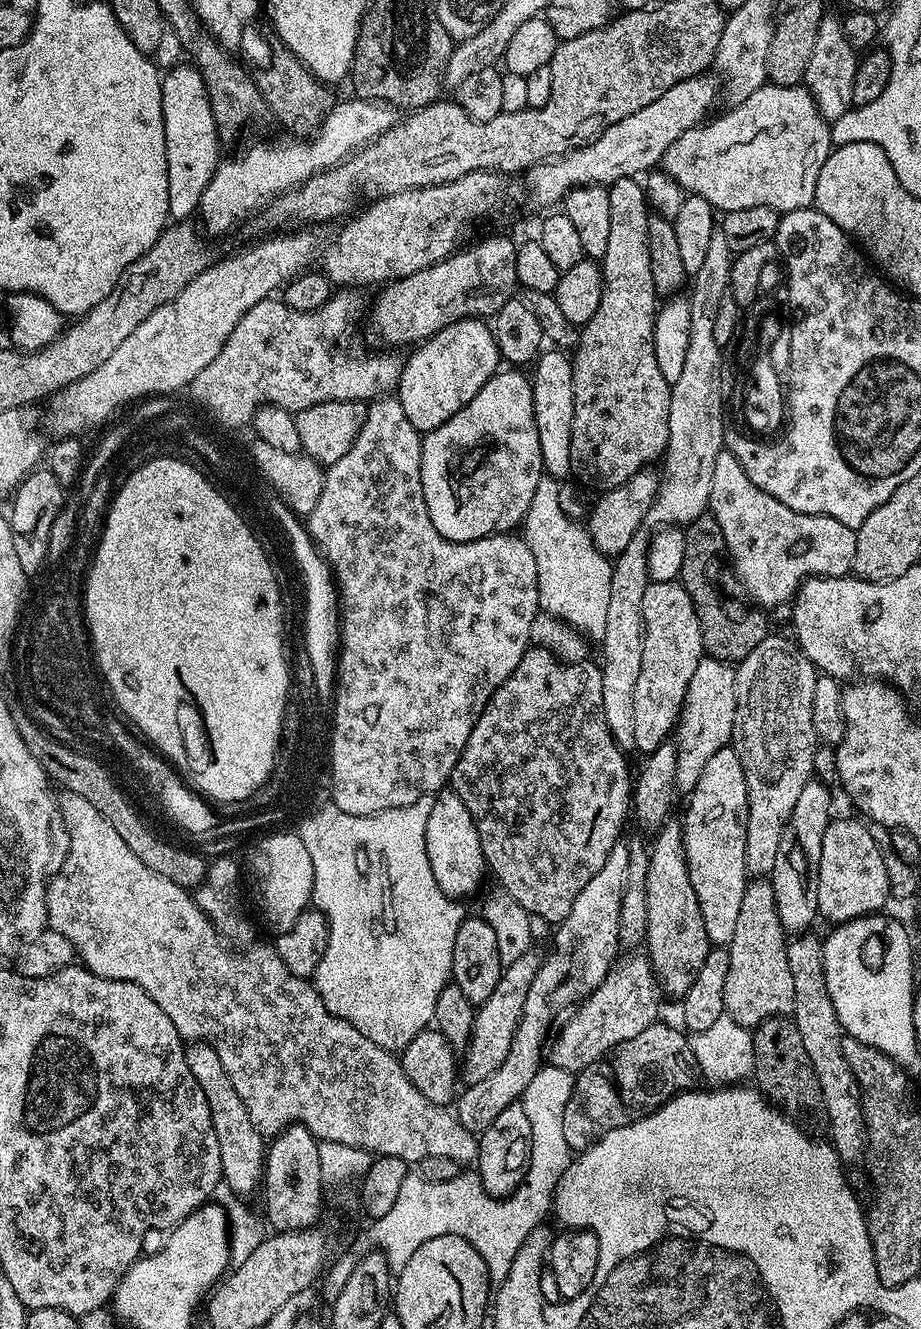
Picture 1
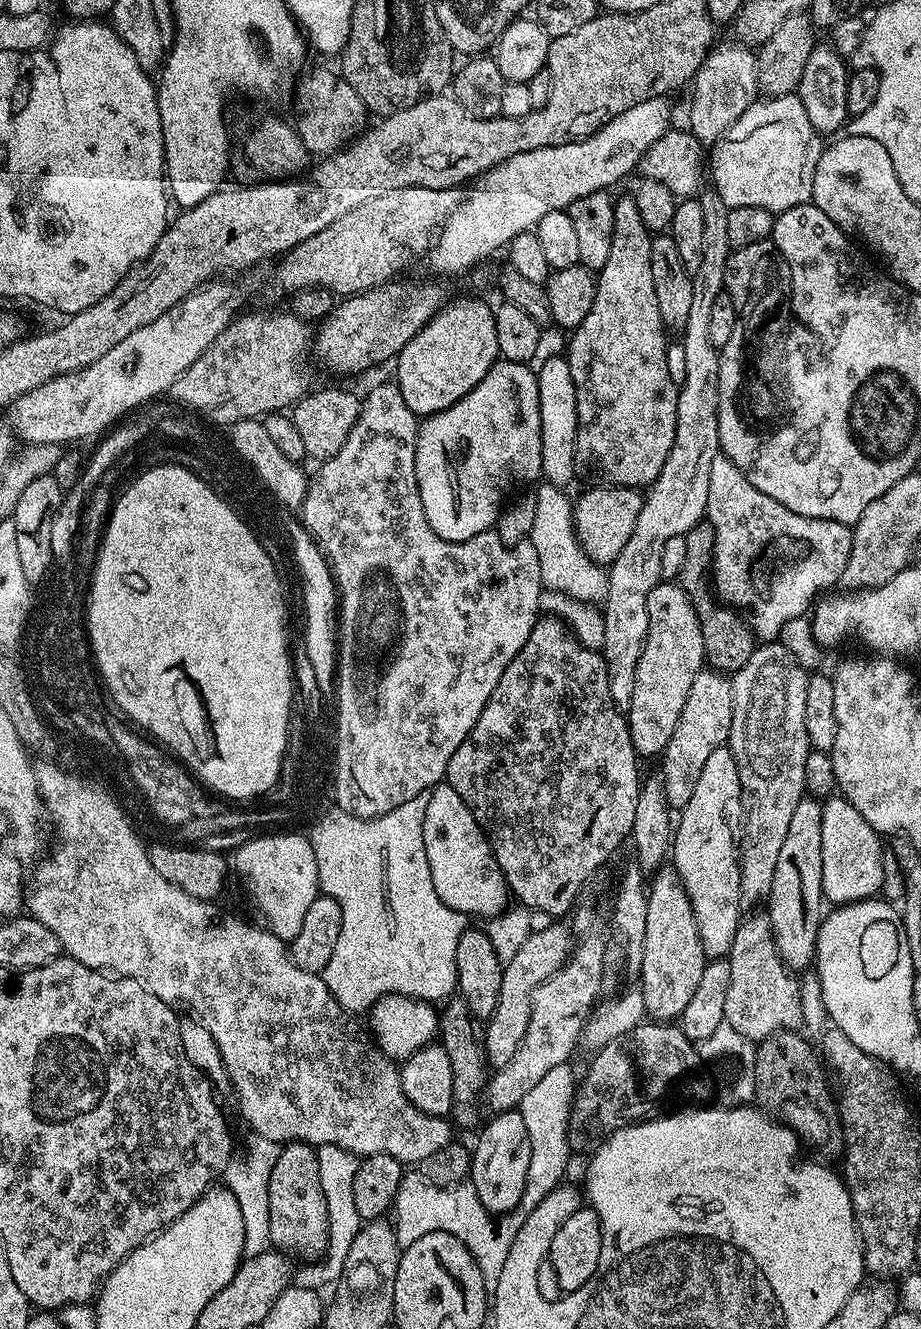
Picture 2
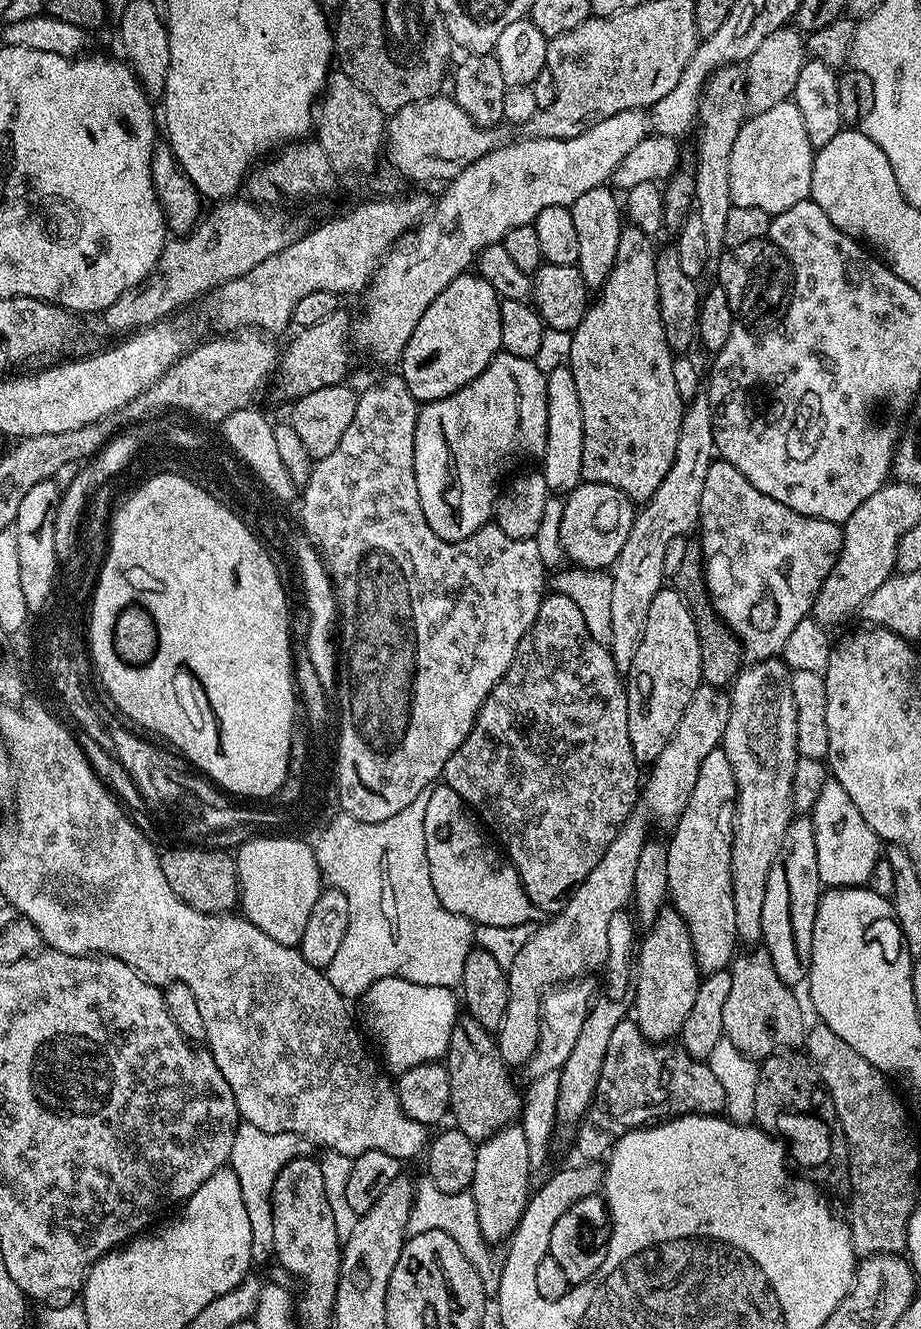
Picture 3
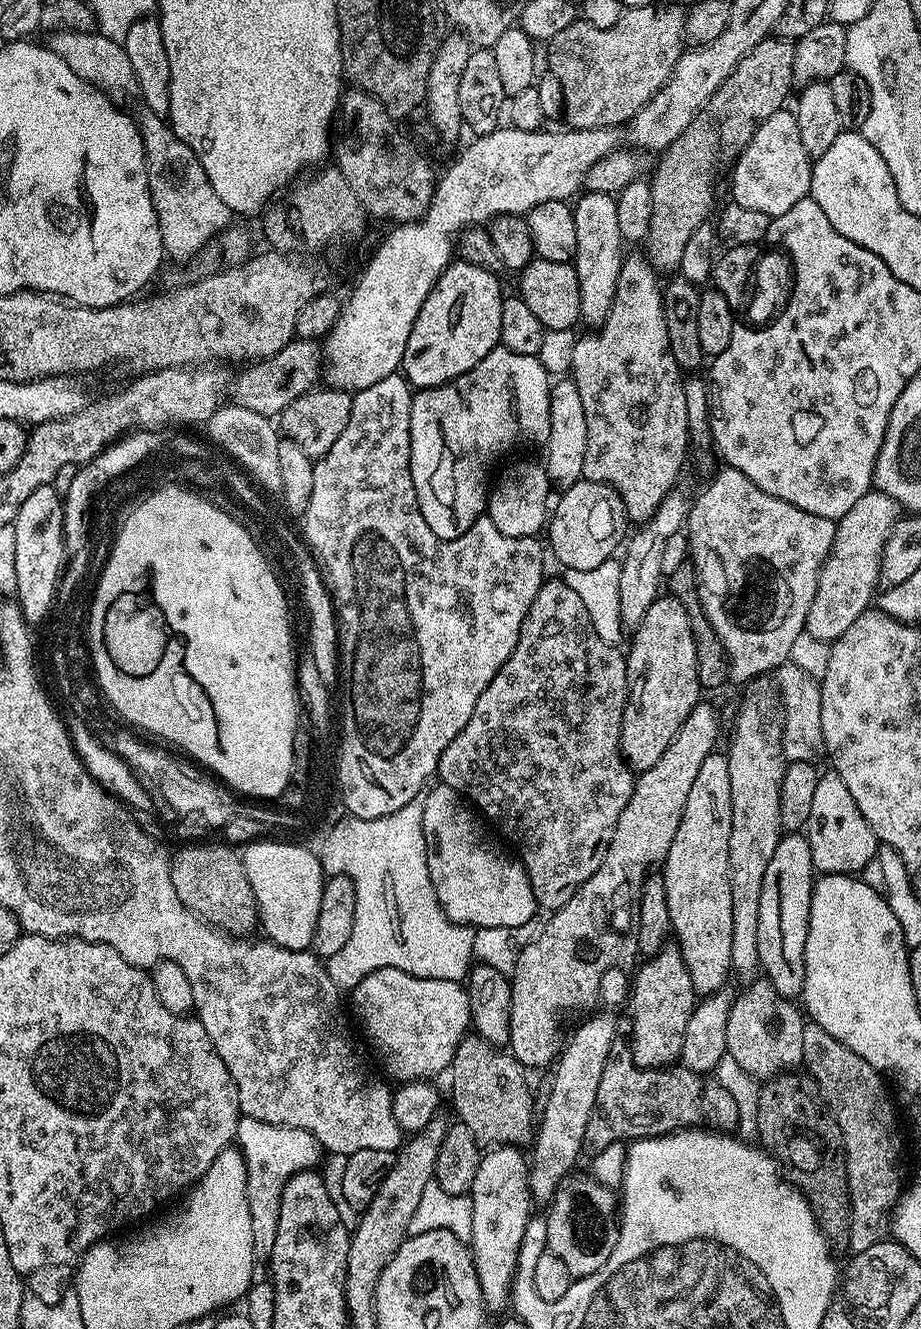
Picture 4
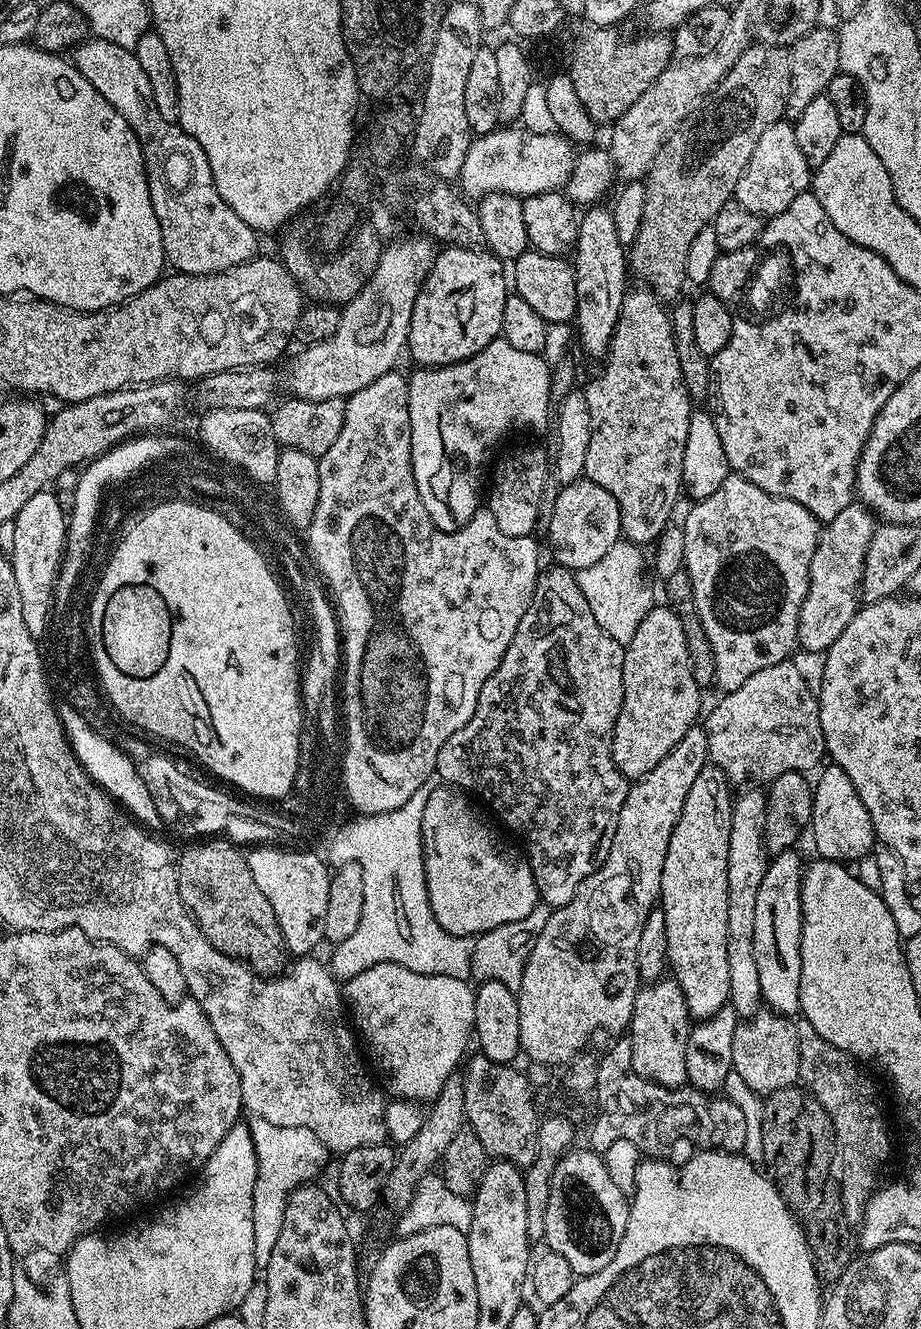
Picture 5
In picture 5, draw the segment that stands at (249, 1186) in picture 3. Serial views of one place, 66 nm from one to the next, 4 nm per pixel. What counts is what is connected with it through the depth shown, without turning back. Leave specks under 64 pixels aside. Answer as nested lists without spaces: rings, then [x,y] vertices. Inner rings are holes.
[[[261,1123],[258,1134],[254,1135],[254,1146],[258,1158],[258,1178],[254,1182],[254,1262],[257,1269],[270,1266],[270,1254],[282,1234],[282,1218],[286,1218],[286,1202],[292,1192],[297,1192],[303,1184],[313,1183],[330,1160],[328,1147],[308,1128],[283,1128]]]

